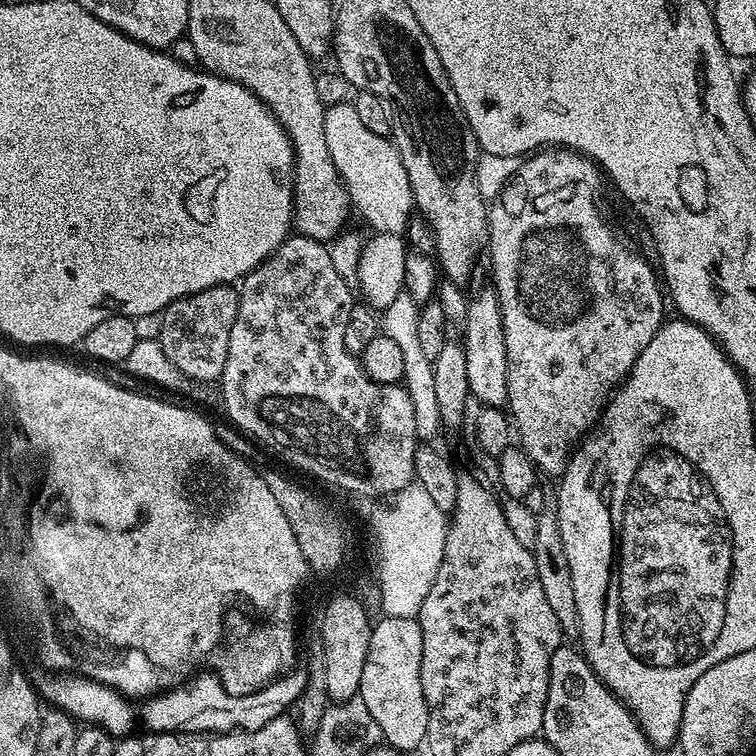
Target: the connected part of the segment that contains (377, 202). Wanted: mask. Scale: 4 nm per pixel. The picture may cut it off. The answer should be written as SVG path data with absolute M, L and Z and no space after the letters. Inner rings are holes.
M351 102L329 103L324 109L324 129L330 158L344 181L351 207L360 211L373 233L401 235L412 212L414 216L414 205L410 178L406 178L406 166L402 166L395 143L388 136L366 130Z

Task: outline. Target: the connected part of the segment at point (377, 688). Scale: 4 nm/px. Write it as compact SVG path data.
M385 615L377 619L372 626L372 637L366 654L366 666L362 670L359 696L366 702L371 717L381 728L383 739L391 747L400 749L408 754L411 748L416 748L428 739L428 707L426 698L422 694L422 630L419 619L410 617L392 617Z

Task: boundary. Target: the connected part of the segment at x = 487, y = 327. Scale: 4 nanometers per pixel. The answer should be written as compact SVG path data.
M491 287L484 288L468 304L468 317L464 320L462 335L466 354L466 382L469 393L480 399L481 405L504 408L508 402L508 363L506 362L506 338L502 326L500 300Z

